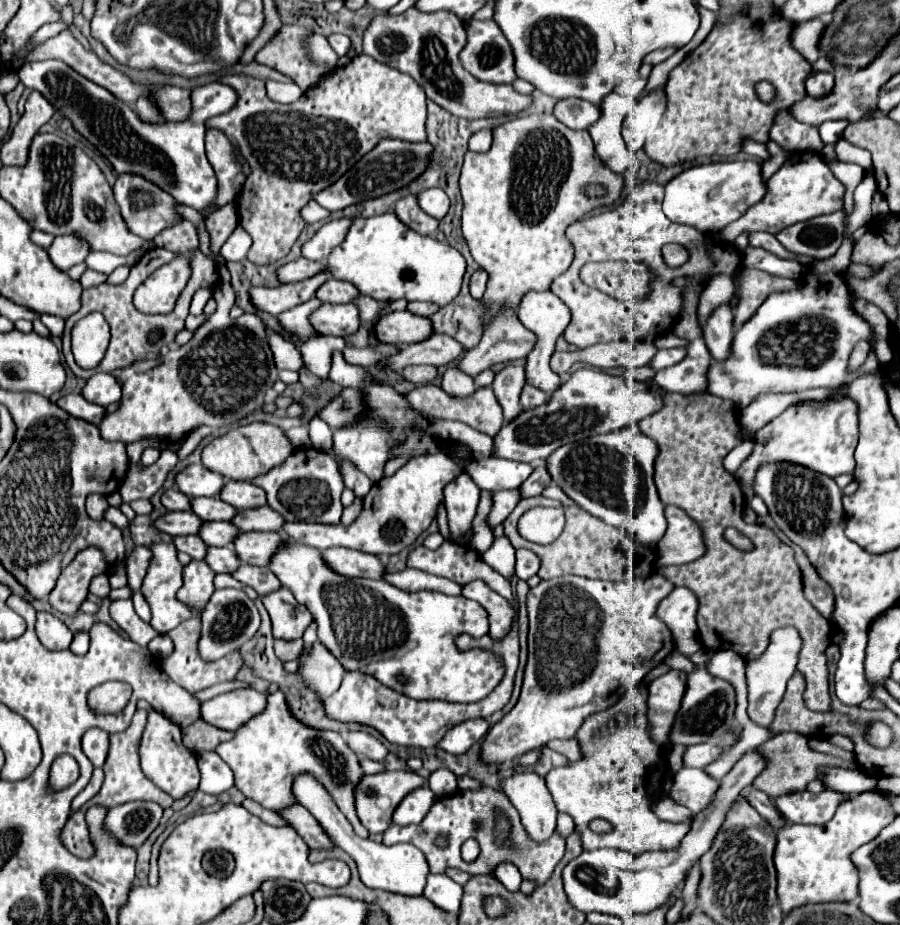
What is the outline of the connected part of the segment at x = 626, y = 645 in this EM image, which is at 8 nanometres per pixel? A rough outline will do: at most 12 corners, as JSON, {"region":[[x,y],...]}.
{"region":[[560,576],[530,588],[502,764],[636,688],[674,650],[674,584]]}

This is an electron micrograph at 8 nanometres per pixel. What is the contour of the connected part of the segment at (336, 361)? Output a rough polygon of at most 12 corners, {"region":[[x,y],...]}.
{"region":[[340,350],[332,352],[328,378],[358,388],[372,380],[360,366],[346,364]]}

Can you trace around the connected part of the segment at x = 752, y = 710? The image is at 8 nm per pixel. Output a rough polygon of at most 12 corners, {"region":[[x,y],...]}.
{"region":[[796,628],[772,632],[746,660],[748,716],[768,728],[802,640]]}

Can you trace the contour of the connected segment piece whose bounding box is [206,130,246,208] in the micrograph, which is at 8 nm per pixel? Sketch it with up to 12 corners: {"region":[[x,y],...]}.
{"region":[[206,132],[206,156],[218,178],[216,206],[234,200],[244,184],[232,144]]}

